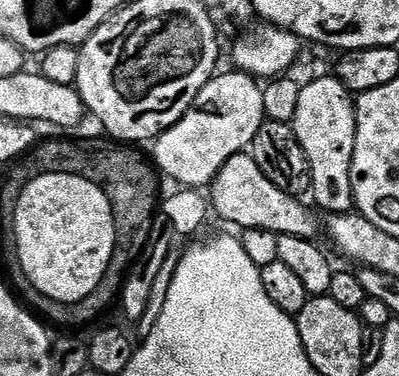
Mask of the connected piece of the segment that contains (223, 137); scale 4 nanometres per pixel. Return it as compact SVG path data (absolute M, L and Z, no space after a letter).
M240 70L232 71L214 75L207 86L199 90L187 114L157 137L152 145L151 156L156 167L177 183L174 185L189 190L204 189L204 184L205 187L212 185L221 167L232 156L244 153L265 123L267 117L263 110L262 85Z

